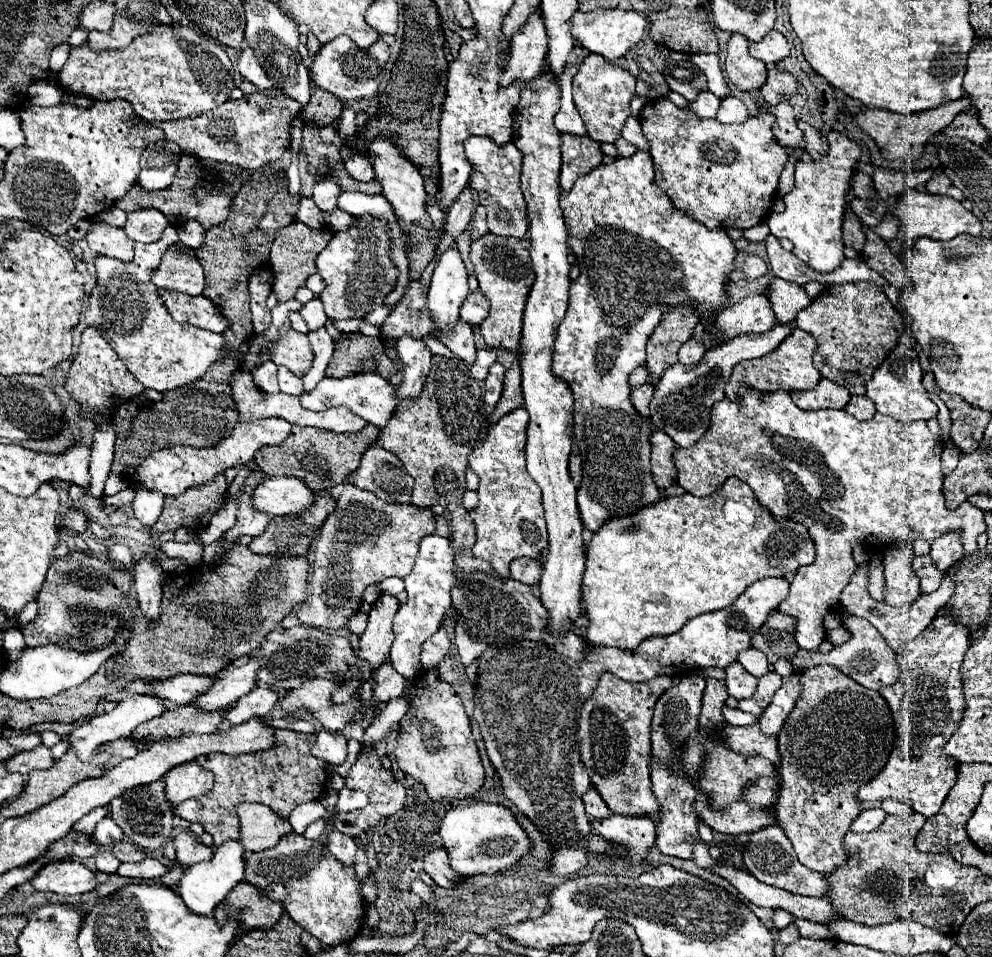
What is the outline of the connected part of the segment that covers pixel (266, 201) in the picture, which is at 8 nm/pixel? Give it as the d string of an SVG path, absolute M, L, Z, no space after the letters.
M263 172L259 176L253 176L233 198L227 220L209 228L203 246L197 250L197 258L205 270L203 296L213 300L229 322L229 328L223 332L223 336L225 348L229 348L231 354L237 352L253 336L249 310L249 276L255 268L269 262L273 236L279 228L295 220L295 208L299 208L299 198L289 196L285 172Z

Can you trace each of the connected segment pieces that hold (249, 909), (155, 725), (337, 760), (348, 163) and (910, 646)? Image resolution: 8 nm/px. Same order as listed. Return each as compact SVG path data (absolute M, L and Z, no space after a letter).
M243 880L229 892L227 900L223 900L215 908L213 916L219 924L223 924L225 918L239 916L245 928L255 930L255 928L271 928L281 914L283 914L281 902L273 898L269 900L261 888Z
M185 704L175 710L163 712L163 716L149 720L147 724L141 724L135 728L131 738L135 740L167 740L167 738L179 738L183 734L205 734L215 732L219 724L225 720L229 708L219 708L219 712L207 712L195 704Z
M317 732L317 742L311 748L311 754L319 760L325 760L327 764L341 766L347 758L347 740L339 732Z
M357 154L345 158L345 170L349 172L349 176L353 176L359 182L369 182L375 178L371 164L363 156L357 156Z
M941 606L937 610L935 618L931 620L931 624L917 638L909 640L901 648L901 652L897 656L897 662L901 666L901 676L899 676L897 684L891 684L881 690L881 696L891 704L891 710L893 710L893 716L897 722L899 740L897 740L897 746L891 752L889 762L883 768L883 772L857 790L855 798L861 804L867 806L867 804L875 804L877 800L883 802L883 800L891 798L891 800L909 802L913 806L913 810L923 816L933 816L939 812L949 788L955 784L957 768L959 768L953 760L939 760L939 758L943 756L943 744L951 738L951 732L955 732L955 724L959 722L959 716L963 714L963 688L961 688L959 668L961 668L961 662L963 662L963 656L965 656L969 644L971 644L971 628L967 624L963 624L959 618L955 618L951 608Z

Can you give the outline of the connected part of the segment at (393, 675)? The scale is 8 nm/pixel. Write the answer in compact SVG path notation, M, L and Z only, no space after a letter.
M391 662L381 664L375 674L373 674L373 702L375 704L383 704L389 702L391 698L397 698L405 692L407 688L407 680L391 666Z

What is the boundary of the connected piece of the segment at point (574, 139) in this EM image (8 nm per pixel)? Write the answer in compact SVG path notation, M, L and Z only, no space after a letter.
M561 134L561 154L563 154L563 164L561 164L561 188L571 190L573 182L591 172L601 160L601 144L595 144L589 136L571 136L571 134Z

